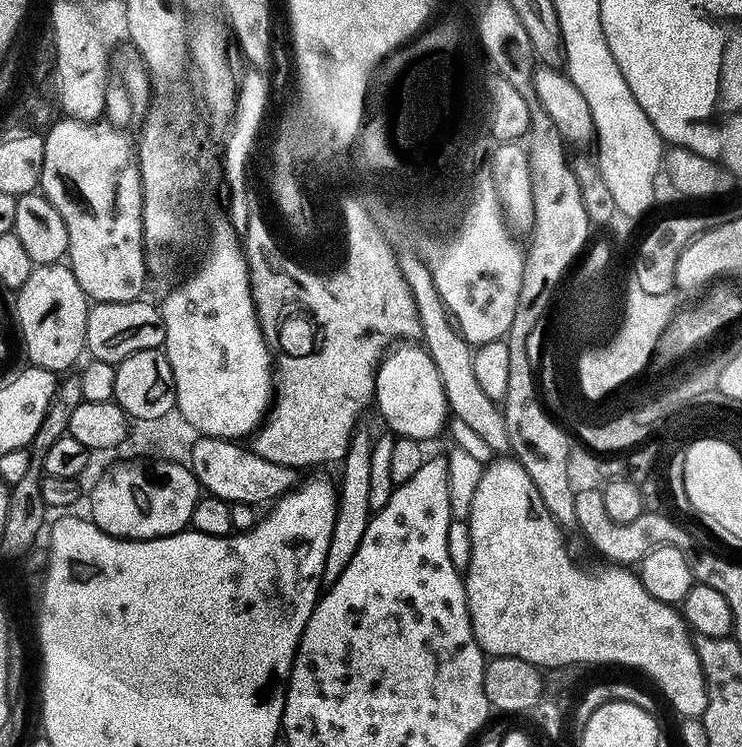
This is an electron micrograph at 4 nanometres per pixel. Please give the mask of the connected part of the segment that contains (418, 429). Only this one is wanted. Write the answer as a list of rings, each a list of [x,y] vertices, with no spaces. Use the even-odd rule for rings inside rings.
[[[404,342],[393,347],[381,360],[376,370],[374,404],[380,407],[385,422],[393,428],[391,431],[397,437],[419,442],[427,442],[440,431],[444,432],[450,420],[447,395],[438,367],[431,360],[427,348],[416,342]]]

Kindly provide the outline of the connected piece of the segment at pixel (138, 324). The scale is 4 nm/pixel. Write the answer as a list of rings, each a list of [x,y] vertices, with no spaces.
[[[147,298],[105,304],[96,302],[88,309],[84,347],[93,360],[118,365],[130,358],[130,354],[138,354],[138,350],[160,348],[163,343],[164,316],[159,307],[155,303],[152,305]]]

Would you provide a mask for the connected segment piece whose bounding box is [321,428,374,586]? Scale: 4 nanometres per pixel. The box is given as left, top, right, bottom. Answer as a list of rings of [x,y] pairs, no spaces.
[[[363,428],[357,429],[352,435],[351,445],[341,463],[342,478],[338,480],[337,505],[335,514],[334,534],[331,536],[330,547],[326,552],[326,564],[323,567],[323,585],[333,584],[341,577],[343,570],[357,553],[362,536],[372,517],[370,506],[370,458],[372,457],[373,439]]]

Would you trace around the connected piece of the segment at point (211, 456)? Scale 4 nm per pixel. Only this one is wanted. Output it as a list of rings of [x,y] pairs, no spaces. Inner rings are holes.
[[[201,435],[191,450],[188,464],[196,480],[209,495],[222,498],[228,503],[262,506],[262,503],[274,502],[292,491],[300,480],[297,469],[262,458],[243,443],[218,439],[216,436]]]

